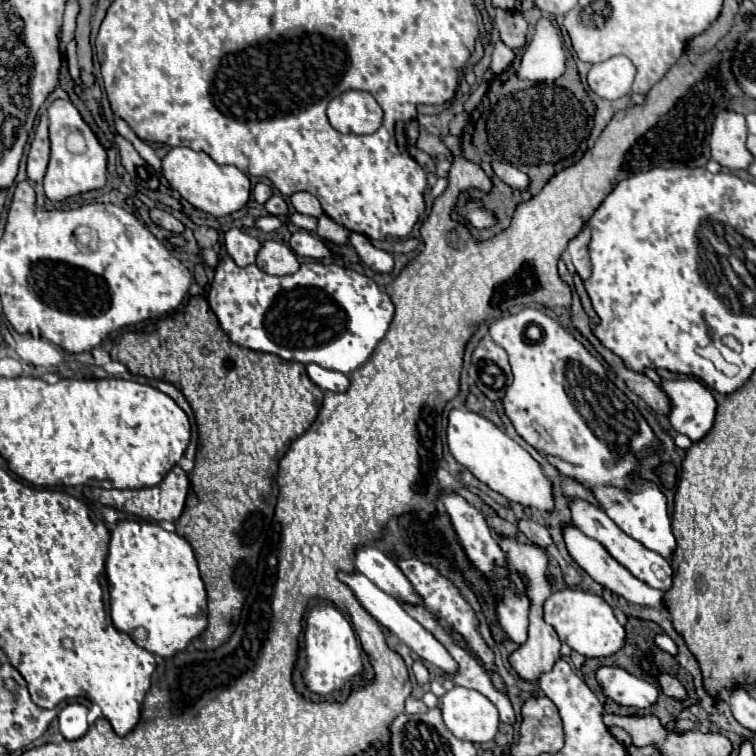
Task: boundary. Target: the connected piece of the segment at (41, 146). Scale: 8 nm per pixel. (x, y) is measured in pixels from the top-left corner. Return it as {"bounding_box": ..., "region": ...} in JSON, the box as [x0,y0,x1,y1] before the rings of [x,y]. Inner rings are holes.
{"bounding_box":[26,113,50,183],"region":[[[44,113],[40,117],[40,123],[38,123],[38,129],[28,153],[28,169],[26,169],[28,179],[34,183],[42,183],[48,161],[50,161],[50,139],[48,139],[48,117]]]}

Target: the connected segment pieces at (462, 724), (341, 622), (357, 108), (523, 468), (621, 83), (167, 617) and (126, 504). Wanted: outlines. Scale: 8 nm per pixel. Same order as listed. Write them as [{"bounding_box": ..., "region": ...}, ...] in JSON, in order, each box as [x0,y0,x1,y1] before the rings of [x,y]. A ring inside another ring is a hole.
[{"bounding_box":[440,687,498,743],"region":[[[464,687],[446,691],[440,699],[442,719],[450,733],[472,743],[488,743],[498,731],[498,711],[480,693]]]},{"bounding_box":[304,605,362,697],"region":[[[318,605],[310,611],[304,643],[308,655],[304,679],[310,691],[328,697],[334,691],[340,691],[348,679],[354,679],[362,673],[362,649],[356,639],[356,633],[348,617],[342,615],[334,605]]]},{"bounding_box":[328,91,382,135],"region":[[[346,91],[330,101],[328,121],[340,133],[368,135],[382,125],[382,109],[366,91]]]},{"bounding_box":[448,409,554,511],"region":[[[454,409],[448,417],[448,447],[458,463],[462,463],[474,477],[486,483],[492,491],[504,495],[506,499],[520,503],[524,507],[536,507],[540,511],[554,511],[552,481],[544,475],[540,463],[514,439],[510,439],[504,429],[496,427],[486,417],[472,413],[468,409]]]},{"bounding_box":[586,57,636,99],"region":[[[612,57],[604,63],[592,65],[586,75],[588,87],[602,99],[620,99],[630,93],[636,77],[636,67],[628,57]]]},{"bounding_box":[106,521,208,657],"region":[[[120,521],[110,535],[112,539],[106,559],[106,579],[110,591],[110,617],[114,627],[128,633],[136,645],[150,651],[152,655],[174,657],[206,629],[208,615],[206,589],[190,543],[184,537],[168,533],[160,525],[148,521]],[[140,629],[146,633],[144,639],[140,639]]]},{"bounding_box":[98,465,190,522],"region":[[[176,465],[164,479],[160,485],[154,487],[144,487],[142,489],[126,489],[126,491],[120,491],[120,489],[102,489],[100,491],[100,497],[98,501],[102,505],[108,505],[108,507],[114,507],[118,511],[124,511],[124,513],[130,513],[130,515],[136,515],[143,519],[153,519],[156,522],[162,520],[176,521],[180,515],[182,515],[182,509],[184,509],[184,501],[186,501],[186,495],[188,495],[190,489],[190,481],[188,475]]]}]

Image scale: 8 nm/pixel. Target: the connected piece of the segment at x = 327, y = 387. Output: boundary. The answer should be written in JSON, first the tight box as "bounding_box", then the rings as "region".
{"bounding_box":[306,363,350,393],"region":[[[310,363],[306,365],[306,371],[308,371],[308,377],[324,391],[334,391],[334,393],[344,393],[350,385],[348,377],[344,373],[338,373],[338,371],[330,371],[330,369],[324,369],[316,363]]]}

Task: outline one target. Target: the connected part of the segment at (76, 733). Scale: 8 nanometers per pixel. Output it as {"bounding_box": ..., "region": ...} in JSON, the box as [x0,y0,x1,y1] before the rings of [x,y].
{"bounding_box":[58,703,88,739],"region":[[[68,703],[58,719],[60,719],[60,733],[66,739],[80,739],[88,729],[88,707],[82,703]]]}

